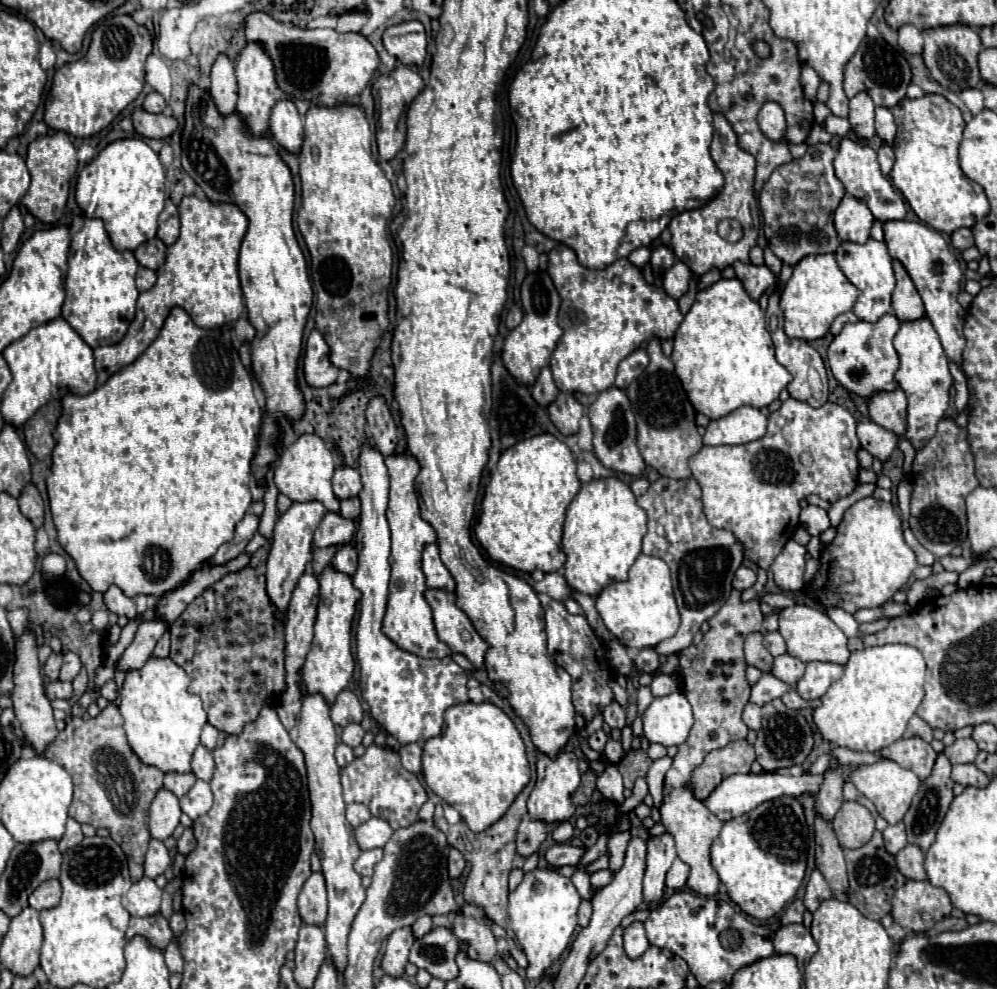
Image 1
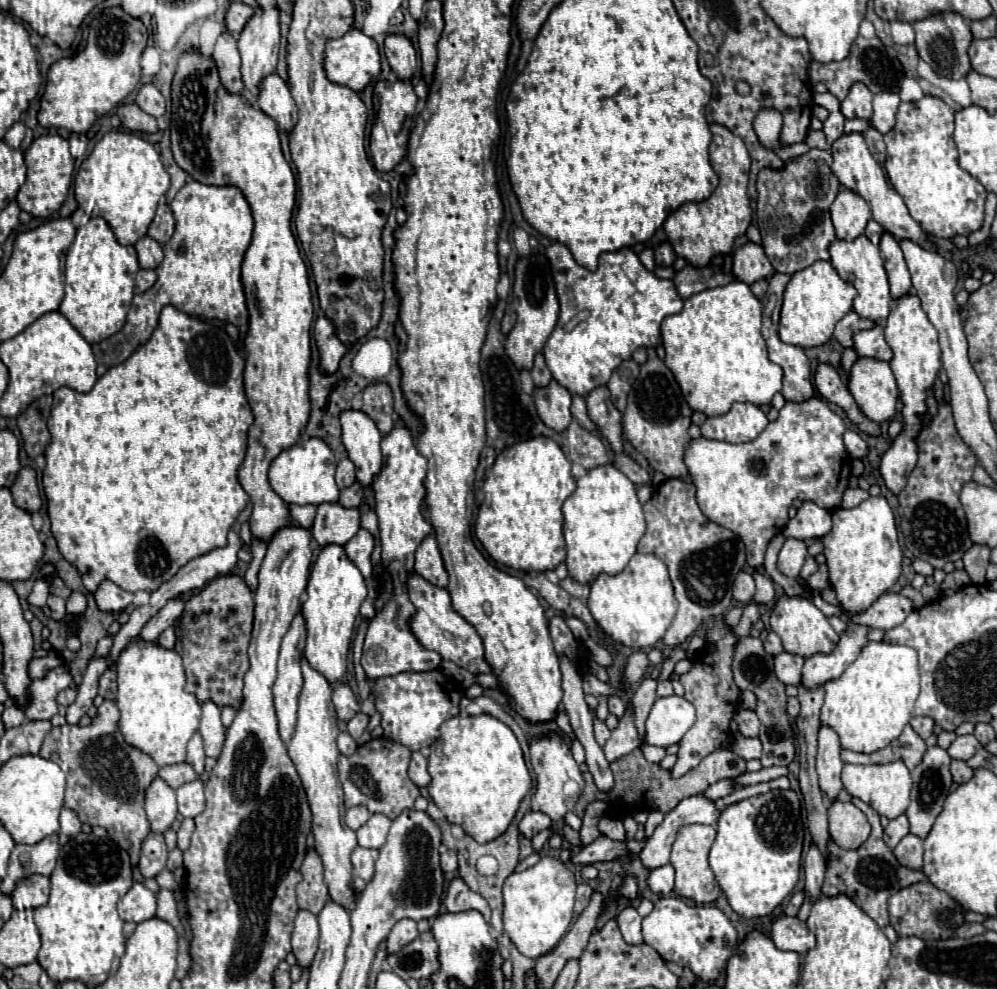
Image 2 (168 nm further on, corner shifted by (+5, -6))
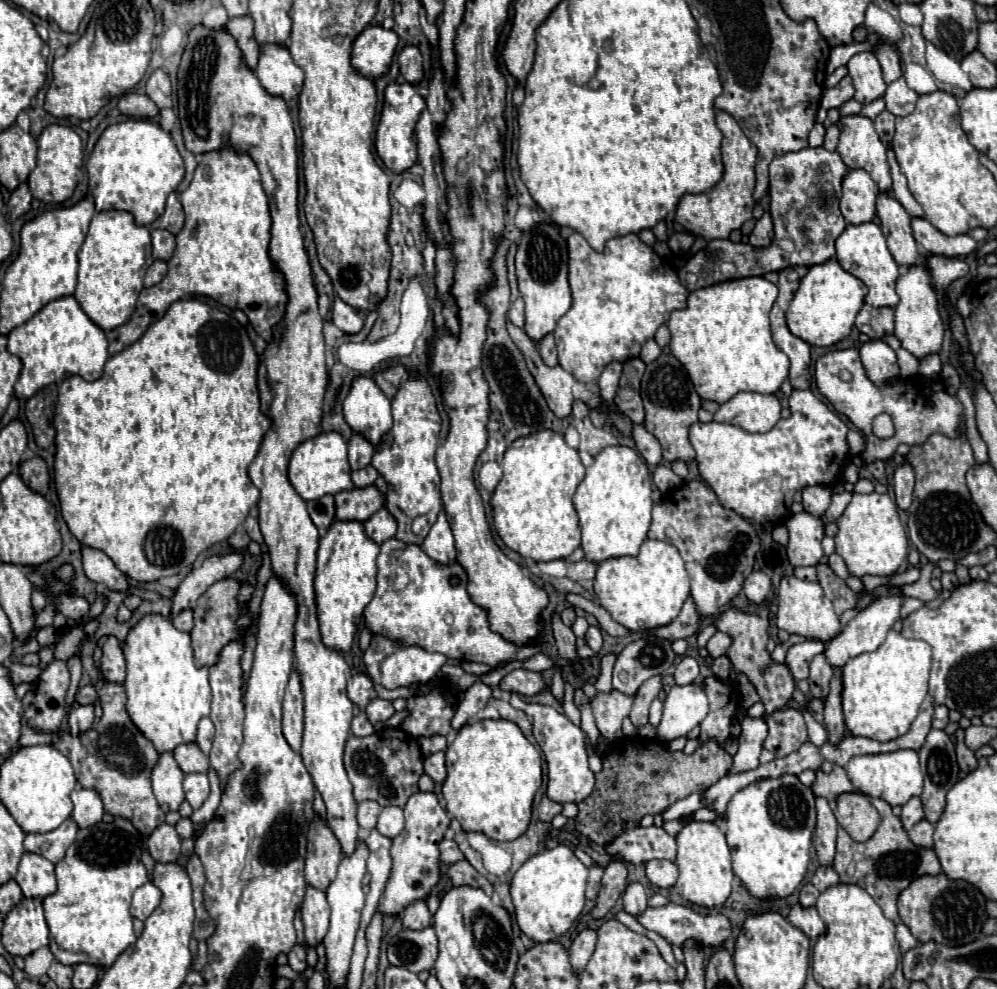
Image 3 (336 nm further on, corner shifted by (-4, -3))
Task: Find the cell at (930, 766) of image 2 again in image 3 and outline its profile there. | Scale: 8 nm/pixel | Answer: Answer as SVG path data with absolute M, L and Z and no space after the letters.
M932 729L926 743L918 751L920 769L924 775L924 793L920 795L924 805L924 819L936 823L946 805L946 793L958 781L958 763L954 743L944 731Z

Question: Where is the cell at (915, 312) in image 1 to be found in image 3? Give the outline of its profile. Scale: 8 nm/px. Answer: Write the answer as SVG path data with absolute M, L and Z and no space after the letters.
M880 193L878 201L876 201L876 209L878 209L878 217L882 221L882 233L886 237L888 249L894 257L894 261L900 267L908 267L908 265L916 265L918 263L918 245L912 237L912 229L910 229L910 215L906 213L906 209L888 193Z

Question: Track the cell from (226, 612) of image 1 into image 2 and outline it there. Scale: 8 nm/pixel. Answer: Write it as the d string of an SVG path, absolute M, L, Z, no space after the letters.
M219 576L203 590L195 592L177 622L175 650L183 658L187 690L195 692L199 702L215 700L219 706L239 708L243 676L249 668L247 646L253 628L253 592L239 576Z

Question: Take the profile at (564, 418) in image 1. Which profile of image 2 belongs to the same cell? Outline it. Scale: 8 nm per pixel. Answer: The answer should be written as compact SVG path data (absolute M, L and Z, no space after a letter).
M551 380L543 388L533 388L533 398L537 414L549 428L557 432L567 428L567 424L571 422L571 394L567 388L563 388L557 380Z

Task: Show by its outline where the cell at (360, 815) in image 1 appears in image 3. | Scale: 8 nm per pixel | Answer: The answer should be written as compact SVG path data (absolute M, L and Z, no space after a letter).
M362 801L358 803L358 823L362 829L374 829L378 813L382 811L382 807L376 801Z

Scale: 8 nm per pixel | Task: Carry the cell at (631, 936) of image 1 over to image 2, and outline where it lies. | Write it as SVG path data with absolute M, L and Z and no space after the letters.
M631 906L623 908L617 914L617 924L621 928L623 938L629 944L641 944L643 942L643 936L641 936L641 916L639 916L639 912L635 908L631 908Z

